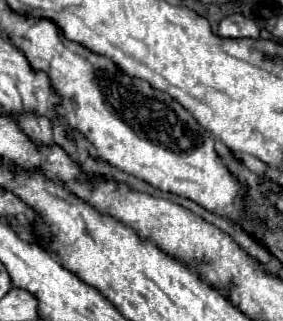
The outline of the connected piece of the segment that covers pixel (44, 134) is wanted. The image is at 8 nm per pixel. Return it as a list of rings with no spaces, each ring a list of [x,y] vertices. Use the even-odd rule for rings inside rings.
[[[21,115],[21,119],[17,119],[17,123],[31,143],[35,143],[39,147],[53,145],[53,131],[51,131],[49,119],[39,117],[39,115]]]

